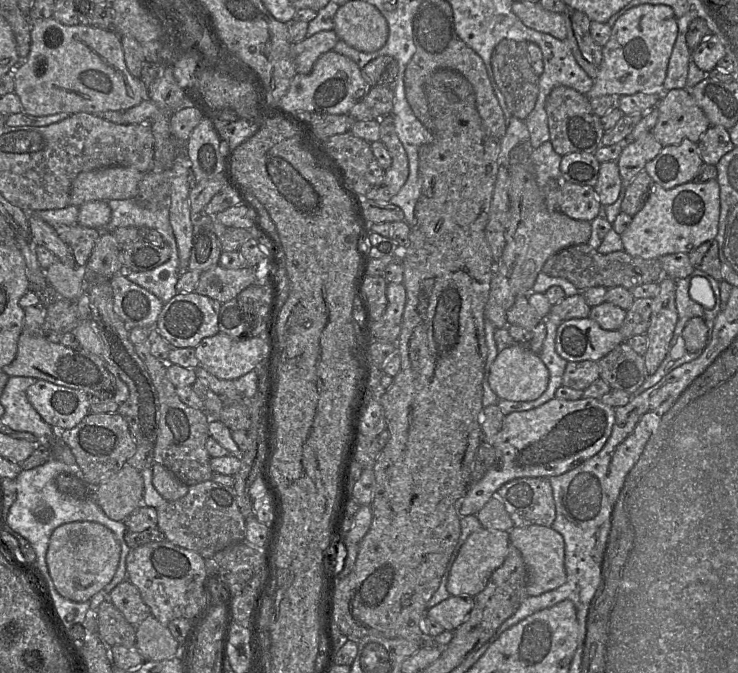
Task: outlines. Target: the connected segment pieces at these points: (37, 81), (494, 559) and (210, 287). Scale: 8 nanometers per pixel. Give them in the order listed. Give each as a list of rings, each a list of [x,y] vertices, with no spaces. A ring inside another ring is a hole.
[[[44,18],[41,20],[31,21],[31,48],[28,57],[21,61],[17,67],[13,70],[14,78],[14,93],[17,94],[21,100],[23,111],[27,114],[34,116],[47,116],[57,113],[77,113],[77,112],[87,112],[98,115],[105,111],[125,111],[131,107],[140,104],[144,100],[148,100],[148,89],[145,87],[140,78],[134,77],[127,69],[124,59],[124,52],[121,45],[121,37],[112,28],[102,29],[94,25],[64,25],[59,24],[58,29],[55,27],[40,26],[39,22],[48,20],[49,18]]]
[[[482,528],[469,535],[454,561],[447,583],[451,596],[476,596],[484,590],[492,573],[499,568],[510,546],[509,531]]]
[[[218,264],[200,273],[195,292],[222,304],[234,299],[242,290],[258,282],[259,271],[260,268],[249,266],[227,269]]]

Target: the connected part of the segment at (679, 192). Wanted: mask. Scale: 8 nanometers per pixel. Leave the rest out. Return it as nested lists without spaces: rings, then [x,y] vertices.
[[[716,179],[691,181],[671,189],[652,183],[643,207],[620,235],[623,251],[643,259],[658,259],[674,253],[688,254],[704,242],[715,239],[719,213],[720,188]]]

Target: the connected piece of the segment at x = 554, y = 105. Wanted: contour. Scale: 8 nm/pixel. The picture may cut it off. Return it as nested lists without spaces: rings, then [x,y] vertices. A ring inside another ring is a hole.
[[[556,86],[546,98],[545,109],[550,142],[553,149],[561,156],[574,152],[594,154],[598,148],[603,147],[601,140],[605,131],[586,94],[568,86]]]

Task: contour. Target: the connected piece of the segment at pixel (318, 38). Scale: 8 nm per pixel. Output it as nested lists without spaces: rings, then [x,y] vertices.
[[[332,29],[320,31],[297,44],[292,44],[291,59],[296,72],[299,74],[310,73],[315,61],[323,53],[333,50],[338,41],[339,38]]]

